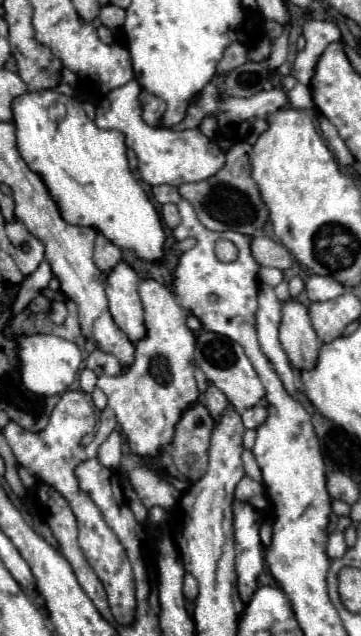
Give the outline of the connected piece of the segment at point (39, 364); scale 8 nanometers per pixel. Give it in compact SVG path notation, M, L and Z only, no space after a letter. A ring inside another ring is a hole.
M35 334L35 336L19 336L17 338L17 360L21 362L21 382L23 386L39 396L55 396L67 392L71 382L75 380L75 372L81 366L81 350L77 344L59 338L59 336L45 336L45 334Z

